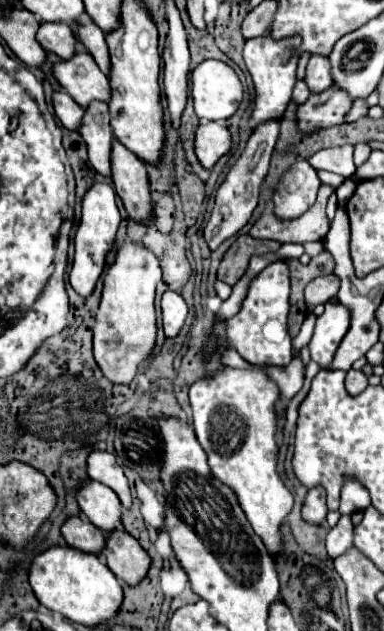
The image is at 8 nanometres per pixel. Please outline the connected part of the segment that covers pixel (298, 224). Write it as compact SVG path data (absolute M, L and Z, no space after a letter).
M321 185L315 205L297 219L279 219L271 207L263 211L257 223L251 227L249 235L255 239L273 239L279 243L305 243L321 241L329 231L329 221L325 215L327 199L335 193L333 187Z

